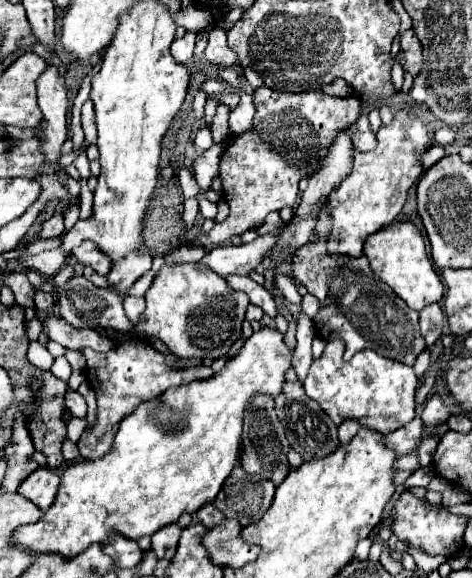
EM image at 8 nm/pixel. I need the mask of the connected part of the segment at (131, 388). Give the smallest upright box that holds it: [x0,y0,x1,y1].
[77,337,213,459]

